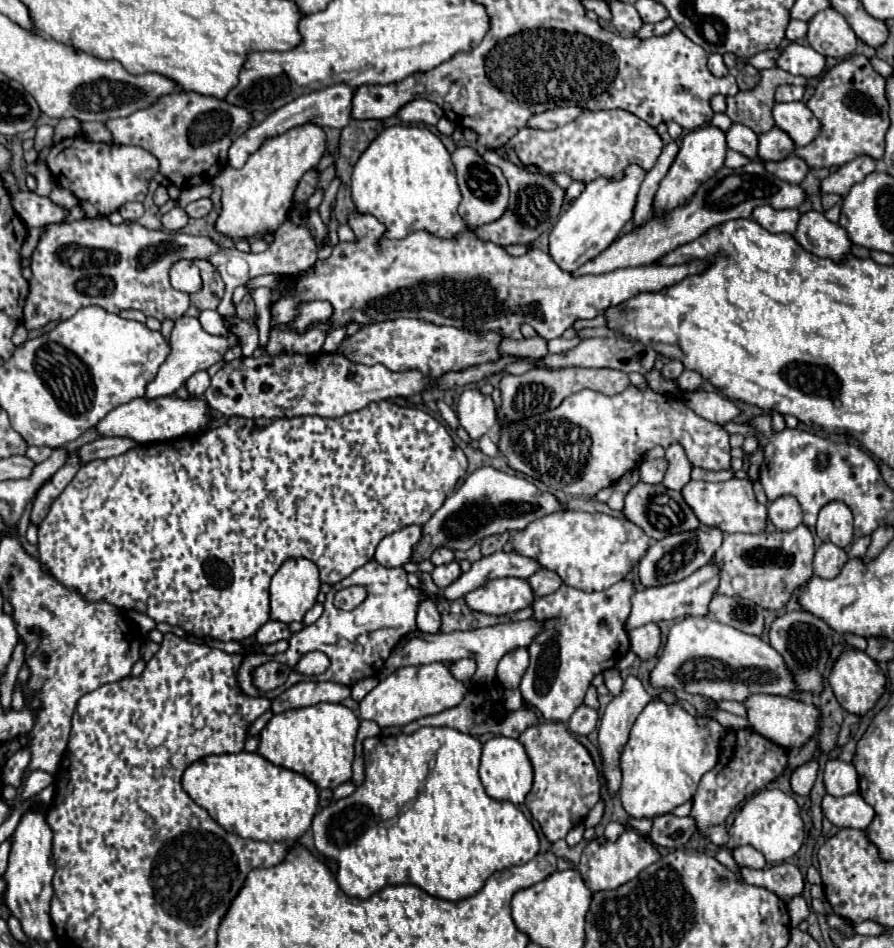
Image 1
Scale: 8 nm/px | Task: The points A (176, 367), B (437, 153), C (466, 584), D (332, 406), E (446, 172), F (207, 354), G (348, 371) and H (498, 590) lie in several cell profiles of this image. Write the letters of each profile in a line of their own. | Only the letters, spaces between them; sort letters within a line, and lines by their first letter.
A F
B E
C
D G
H

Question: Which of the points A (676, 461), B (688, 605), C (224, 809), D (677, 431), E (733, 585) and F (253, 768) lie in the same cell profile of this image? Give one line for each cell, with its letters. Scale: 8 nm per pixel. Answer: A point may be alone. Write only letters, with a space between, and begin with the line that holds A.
A
B
C F
D
E

